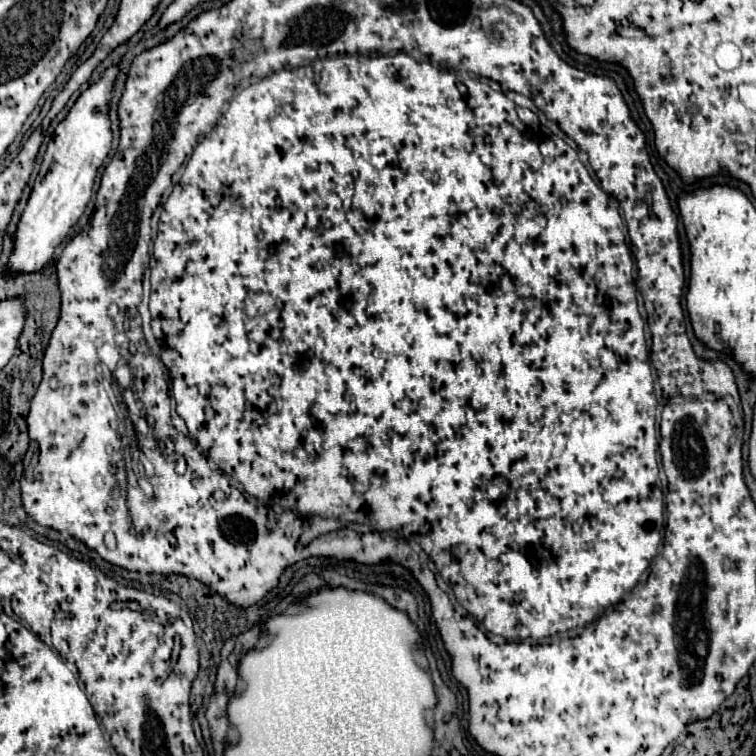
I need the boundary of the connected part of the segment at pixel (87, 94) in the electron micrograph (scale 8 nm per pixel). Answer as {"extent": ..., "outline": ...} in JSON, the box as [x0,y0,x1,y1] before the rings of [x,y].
{"extent":[7,67,117,275],"outline":[[[111,67],[95,85],[89,85],[75,101],[67,117],[57,125],[55,135],[43,155],[39,175],[31,189],[31,197],[17,223],[15,245],[7,261],[7,273],[25,275],[41,271],[51,261],[55,247],[67,237],[69,229],[83,215],[93,195],[95,173],[103,165],[111,149],[107,103],[111,99],[111,87],[117,71],[117,67]]]}

